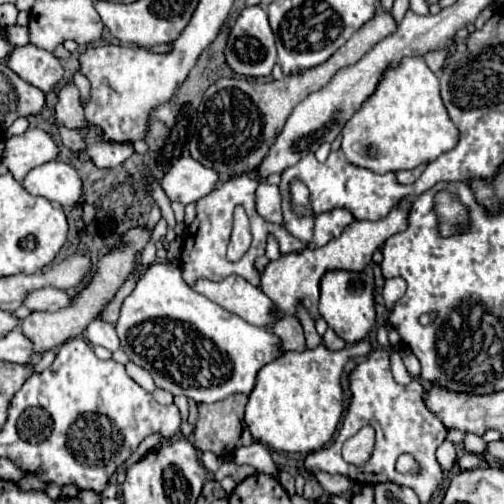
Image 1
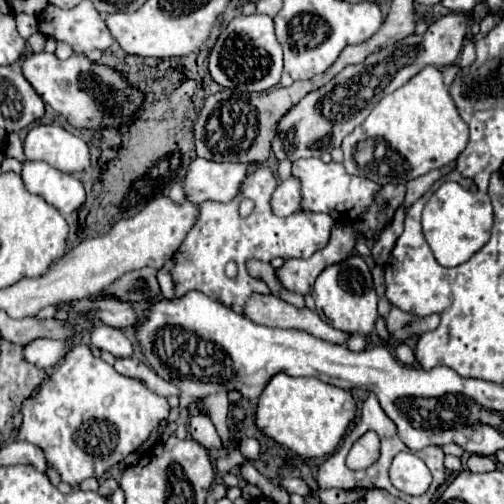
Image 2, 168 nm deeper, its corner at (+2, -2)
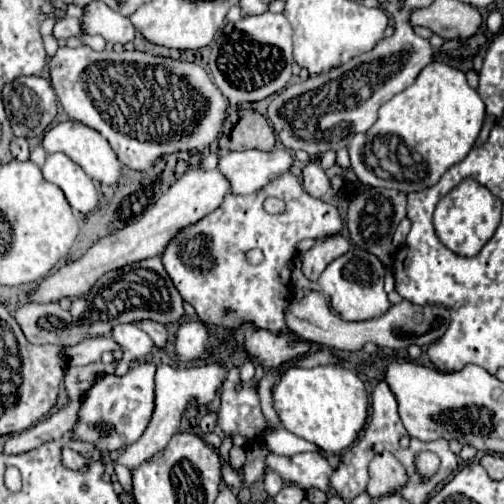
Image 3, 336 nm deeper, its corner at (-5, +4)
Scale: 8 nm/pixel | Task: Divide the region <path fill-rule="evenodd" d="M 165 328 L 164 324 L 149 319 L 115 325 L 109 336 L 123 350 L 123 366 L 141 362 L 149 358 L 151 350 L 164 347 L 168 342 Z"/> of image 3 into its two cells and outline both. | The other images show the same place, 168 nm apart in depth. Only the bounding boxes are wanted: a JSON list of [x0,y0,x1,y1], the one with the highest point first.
[[132,319,168,349],[109,323,155,366]]

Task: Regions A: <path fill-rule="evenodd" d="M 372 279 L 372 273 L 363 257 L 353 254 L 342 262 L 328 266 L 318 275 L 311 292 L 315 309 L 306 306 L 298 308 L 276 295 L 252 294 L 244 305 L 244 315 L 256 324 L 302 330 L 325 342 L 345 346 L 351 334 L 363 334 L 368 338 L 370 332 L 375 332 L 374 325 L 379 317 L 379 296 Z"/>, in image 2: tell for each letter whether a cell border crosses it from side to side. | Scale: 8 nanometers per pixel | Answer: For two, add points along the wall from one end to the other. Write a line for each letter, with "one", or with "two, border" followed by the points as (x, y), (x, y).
A: two, border (315, 309), (330, 325), (346, 331), (350, 335)

